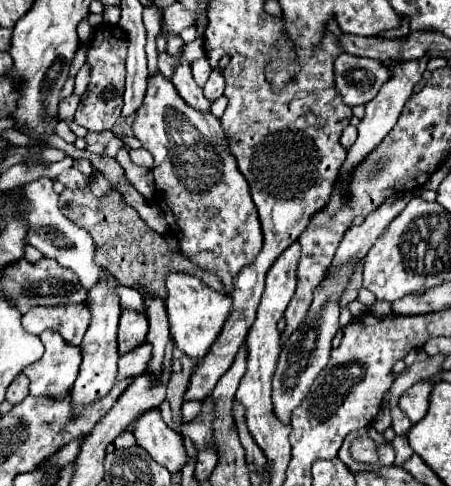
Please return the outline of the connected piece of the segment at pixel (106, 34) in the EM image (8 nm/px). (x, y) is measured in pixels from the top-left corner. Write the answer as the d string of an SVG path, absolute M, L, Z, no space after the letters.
M101 25L91 41L91 49L87 53L87 63L91 65L91 81L81 97L81 103L75 111L75 123L89 131L107 131L113 129L121 115L123 107L123 91L125 91L125 51L127 39L119 27Z

